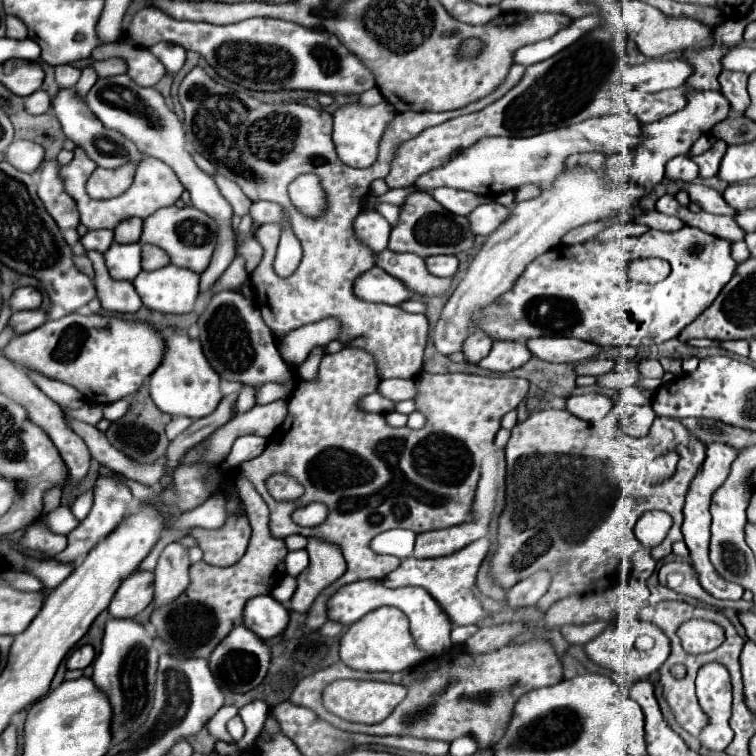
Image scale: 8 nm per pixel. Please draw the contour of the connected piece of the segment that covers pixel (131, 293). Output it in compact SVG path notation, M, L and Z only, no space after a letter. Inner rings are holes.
M87 250L87 258L93 262L95 270L95 288L97 288L97 298L107 312L117 312L117 314L133 314L141 308L141 298L137 296L137 290L131 282L127 280L113 280L107 272L105 258L97 250Z

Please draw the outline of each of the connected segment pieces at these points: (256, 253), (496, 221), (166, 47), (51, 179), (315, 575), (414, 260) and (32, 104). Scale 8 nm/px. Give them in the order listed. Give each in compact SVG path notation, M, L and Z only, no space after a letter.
M247 236L247 238L243 238L237 254L245 258L245 268L247 268L249 272L253 272L253 270L257 268L257 264L261 262L263 248L261 248L261 244L259 244L253 236Z
M487 202L487 204L477 206L467 218L469 218L473 232L477 232L479 236L489 236L509 218L509 214L511 214L511 210L505 208L503 204Z
M159 42L155 46L149 48L161 62L163 66L167 68L169 74L175 74L181 70L183 62L185 62L185 50L177 44L171 44L171 42Z
M57 160L43 162L41 174L39 174L39 196L45 206L45 210L53 216L53 220L59 224L59 230L65 232L69 228L77 228L77 208L73 208L73 202L69 202L69 194L65 188L61 188L61 180L57 180Z
M309 538L307 552L311 562L297 578L297 590L291 598L291 610L301 614L307 614L321 590L339 580L347 570L341 550L333 544L323 544L323 540Z
M383 250L381 254L377 254L377 266L389 272L391 276L397 276L401 282L409 284L409 288L421 292L423 296L443 294L451 284L449 278L431 276L425 268L423 258L417 254L399 254Z
M37 90L25 98L25 110L29 114L47 114L51 108L51 96L45 90Z

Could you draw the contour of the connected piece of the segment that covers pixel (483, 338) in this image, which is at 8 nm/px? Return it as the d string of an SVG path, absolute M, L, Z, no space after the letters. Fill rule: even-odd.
M477 330L473 336L469 336L469 340L465 340L463 354L469 358L469 362L477 364L479 360L483 360L489 354L491 344L493 344L493 338L489 334Z

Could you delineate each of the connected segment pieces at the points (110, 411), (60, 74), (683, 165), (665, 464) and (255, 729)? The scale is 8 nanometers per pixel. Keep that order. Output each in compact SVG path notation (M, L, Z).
M123 398L123 400L117 400L117 402L113 402L113 404L107 404L105 406L105 418L107 420L119 420L127 410L129 410L129 398Z
M63 64L63 66L55 66L55 78L59 88L71 88L77 84L81 70L71 66L71 64Z
M687 154L685 156L675 156L665 166L665 178L693 182L697 178L697 164L693 164L693 160Z
M669 452L669 454L665 454L665 456L655 458L655 460L647 466L647 482L659 484L659 482L667 480L669 476L673 476L675 466L677 466L677 454L675 454L675 452Z
M255 700L255 702L249 702L247 706L243 706L239 710L239 716L245 724L245 736L237 742L237 746L245 752L247 748L251 748L259 736L259 732L263 730L263 724L267 720L267 712L269 712L269 706L261 700Z

